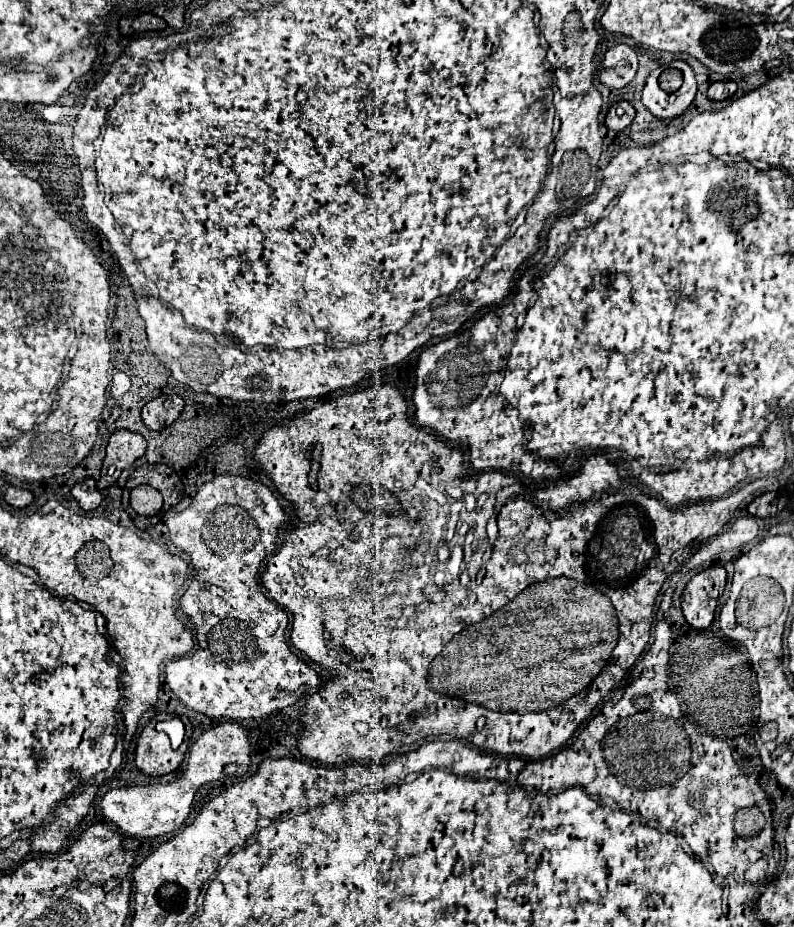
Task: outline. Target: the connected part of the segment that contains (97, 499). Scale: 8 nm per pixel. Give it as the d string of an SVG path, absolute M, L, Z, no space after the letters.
M83 479L83 481L75 483L71 489L71 495L79 503L79 507L85 511L91 511L91 509L99 507L99 503L101 503L101 495L99 495L99 489L93 479Z

